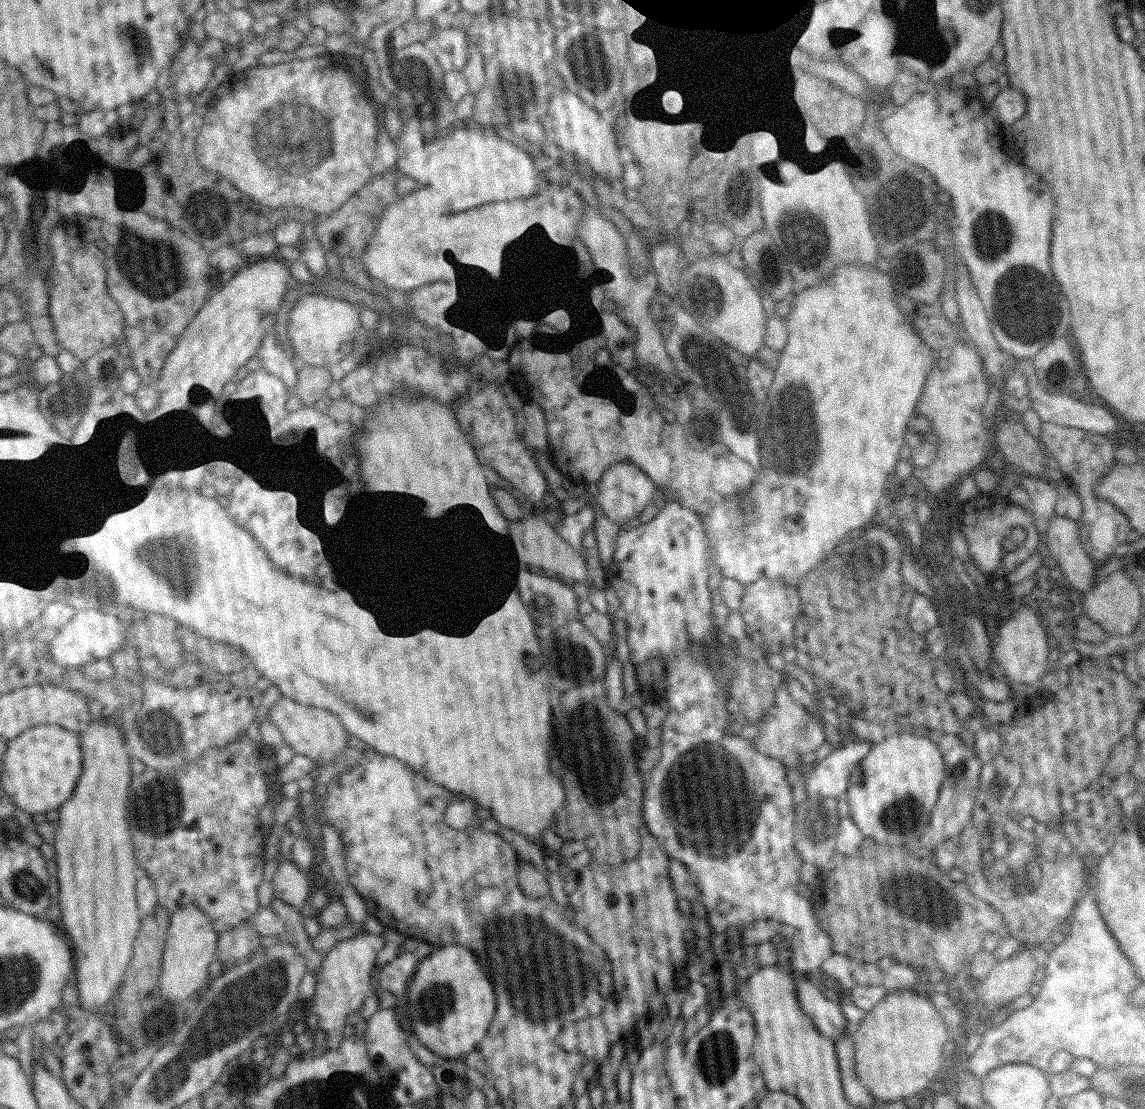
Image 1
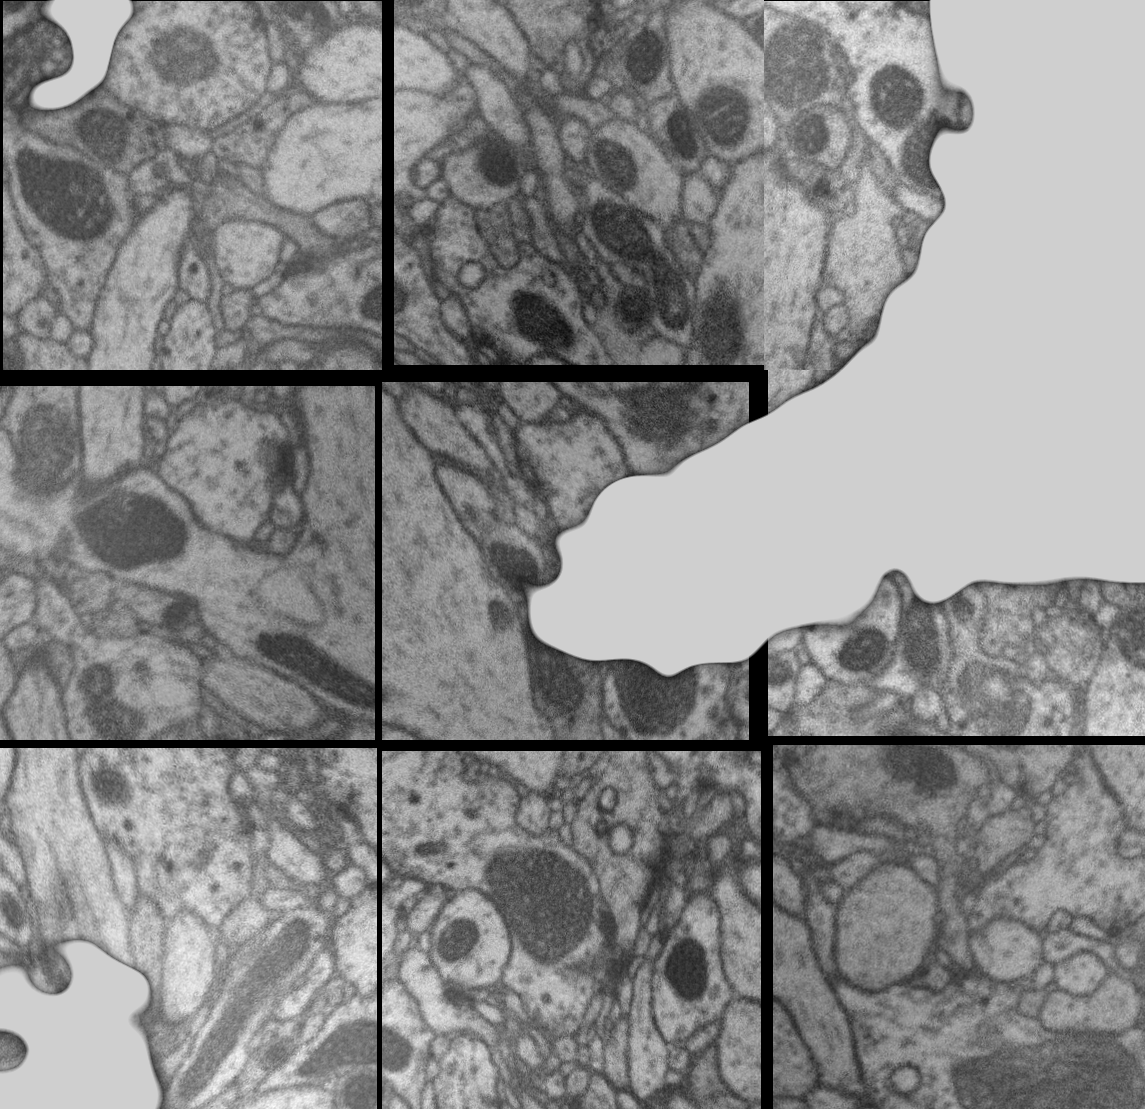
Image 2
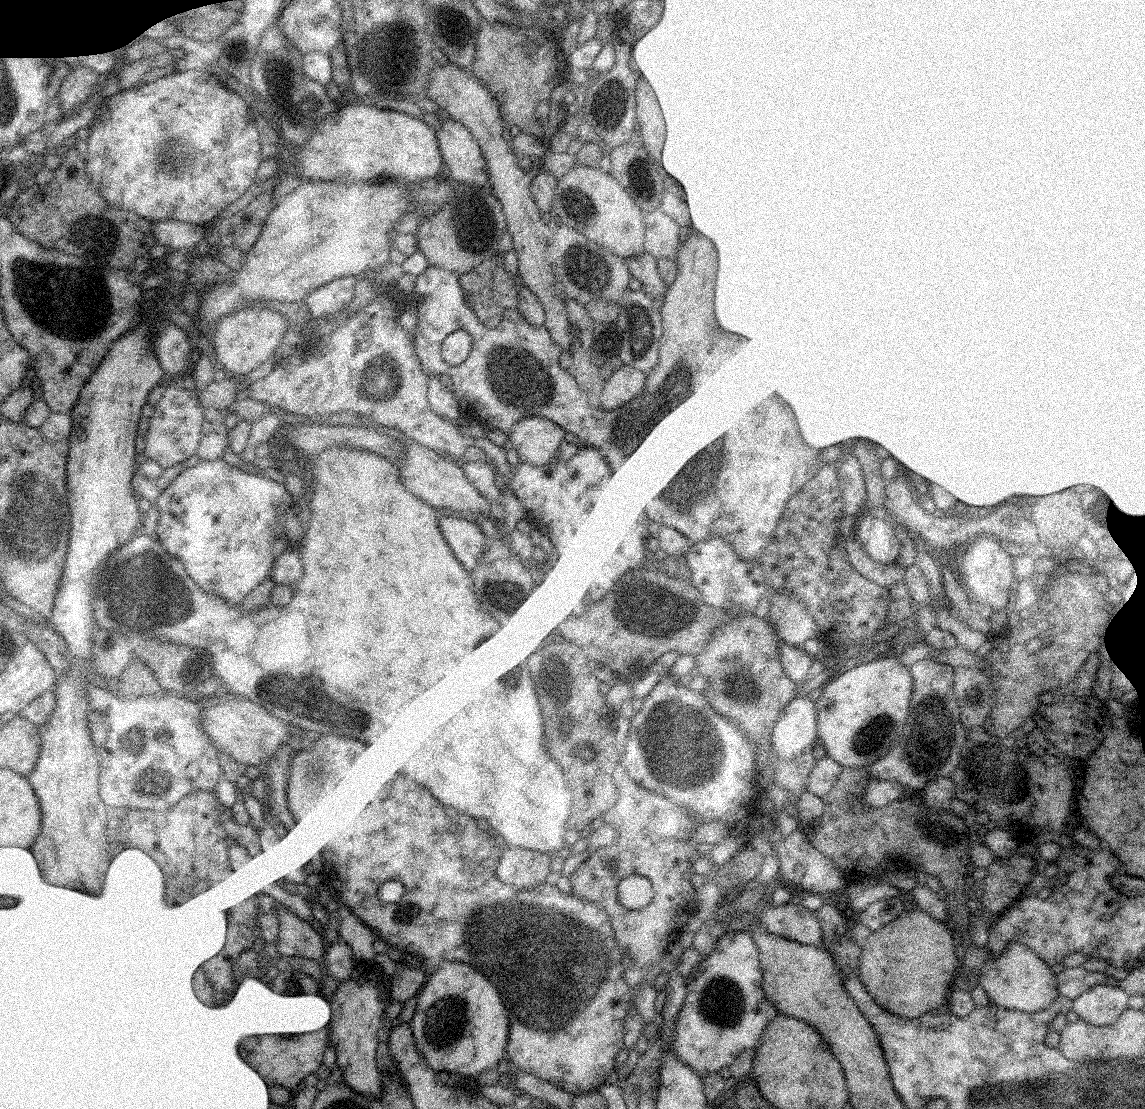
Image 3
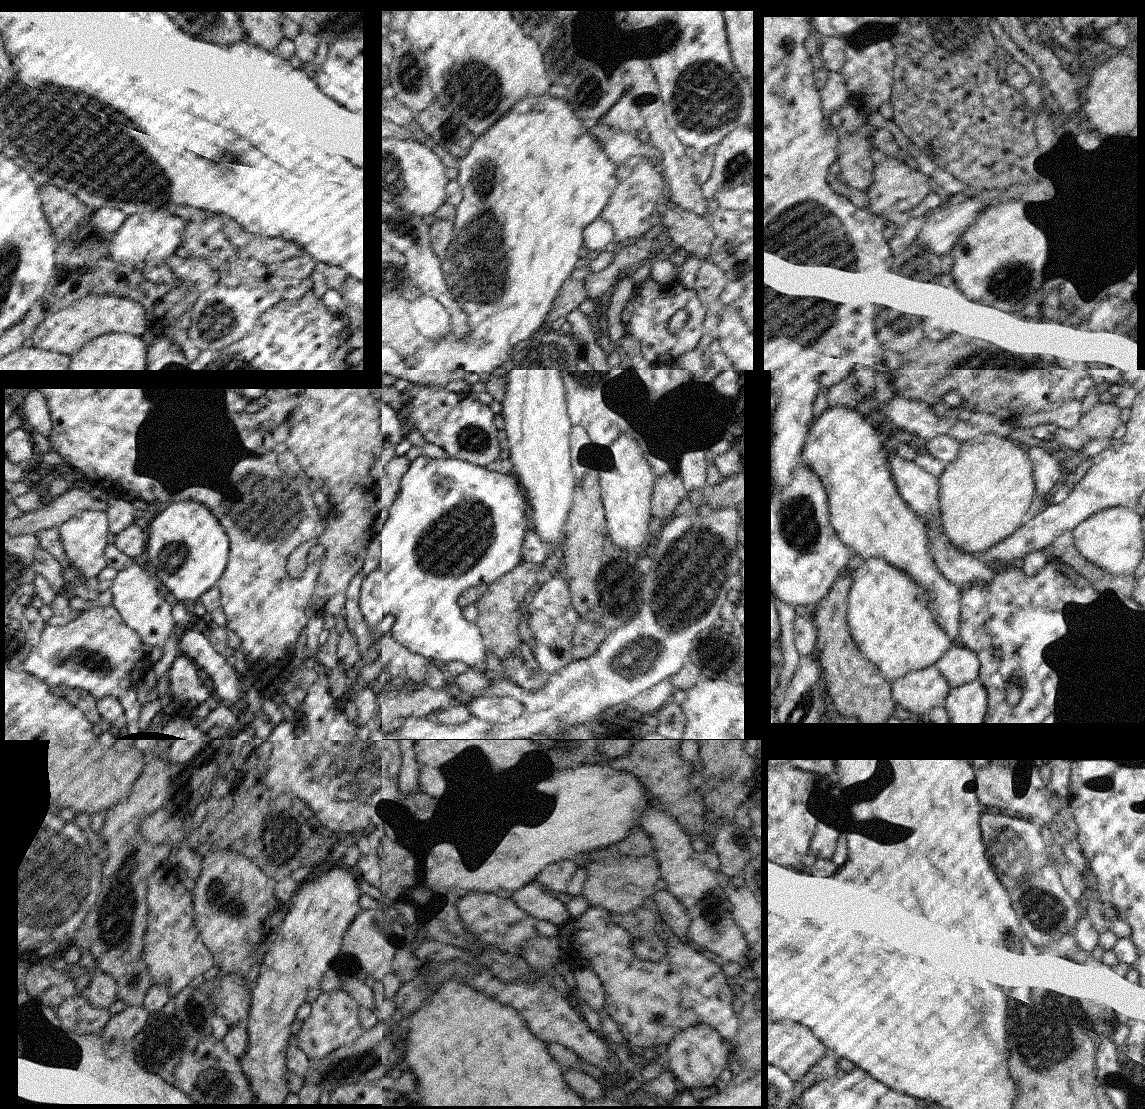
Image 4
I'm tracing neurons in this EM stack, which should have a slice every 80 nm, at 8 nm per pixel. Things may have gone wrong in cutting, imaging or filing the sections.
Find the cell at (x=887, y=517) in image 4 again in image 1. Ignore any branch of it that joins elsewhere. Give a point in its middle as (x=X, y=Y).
(x=794, y=1058)

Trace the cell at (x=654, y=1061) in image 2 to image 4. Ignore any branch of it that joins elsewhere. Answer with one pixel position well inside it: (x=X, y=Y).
(x=376, y=600)

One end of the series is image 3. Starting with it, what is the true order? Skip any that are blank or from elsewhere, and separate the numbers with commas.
3, 2, 1, 4

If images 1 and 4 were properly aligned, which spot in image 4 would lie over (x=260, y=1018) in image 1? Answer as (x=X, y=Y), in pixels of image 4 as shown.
(x=713, y=584)

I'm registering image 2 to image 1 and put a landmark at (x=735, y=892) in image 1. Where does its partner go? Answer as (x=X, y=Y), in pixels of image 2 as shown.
(x=694, y=770)

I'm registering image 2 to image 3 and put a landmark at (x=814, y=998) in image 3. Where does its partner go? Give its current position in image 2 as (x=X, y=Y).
(x=782, y=970)

